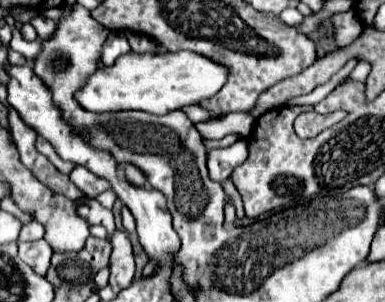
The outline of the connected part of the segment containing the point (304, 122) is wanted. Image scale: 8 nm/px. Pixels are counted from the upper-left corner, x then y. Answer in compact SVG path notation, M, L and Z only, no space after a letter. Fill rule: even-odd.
M307 111L307 113L301 113L297 119L295 119L295 133L299 137L315 137L319 135L323 129L331 127L333 123L341 121L345 117L343 111L337 111L337 113L331 113L331 115L319 115L319 113L313 113L313 111Z

